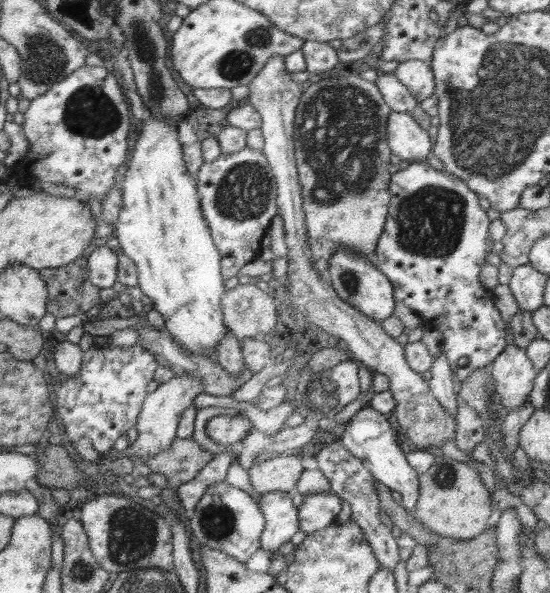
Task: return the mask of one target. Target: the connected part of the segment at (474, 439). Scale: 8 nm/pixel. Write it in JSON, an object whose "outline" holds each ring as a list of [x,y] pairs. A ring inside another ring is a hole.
{"outline":[[[461,397],[457,398],[459,403],[458,413],[455,415],[457,423],[455,438],[456,447],[468,455],[472,455],[474,448],[483,442],[487,436],[483,421],[476,415],[471,407]]]}

